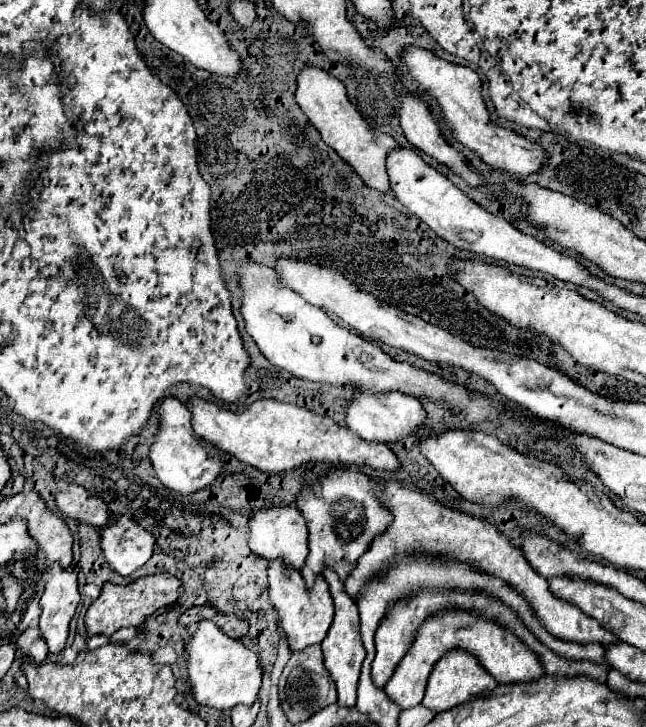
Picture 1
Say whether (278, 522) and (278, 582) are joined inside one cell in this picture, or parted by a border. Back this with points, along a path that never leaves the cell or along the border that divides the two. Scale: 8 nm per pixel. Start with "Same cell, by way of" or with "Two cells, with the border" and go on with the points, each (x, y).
Two cells, with the border (269, 562), (276, 560), (279, 563), (284, 564), (286, 568), (291, 568), (294, 572), (301, 572)

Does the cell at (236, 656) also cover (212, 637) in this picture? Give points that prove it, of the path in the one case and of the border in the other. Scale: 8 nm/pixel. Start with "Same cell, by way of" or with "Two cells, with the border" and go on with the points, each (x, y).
Same cell, by way of (227, 642)

